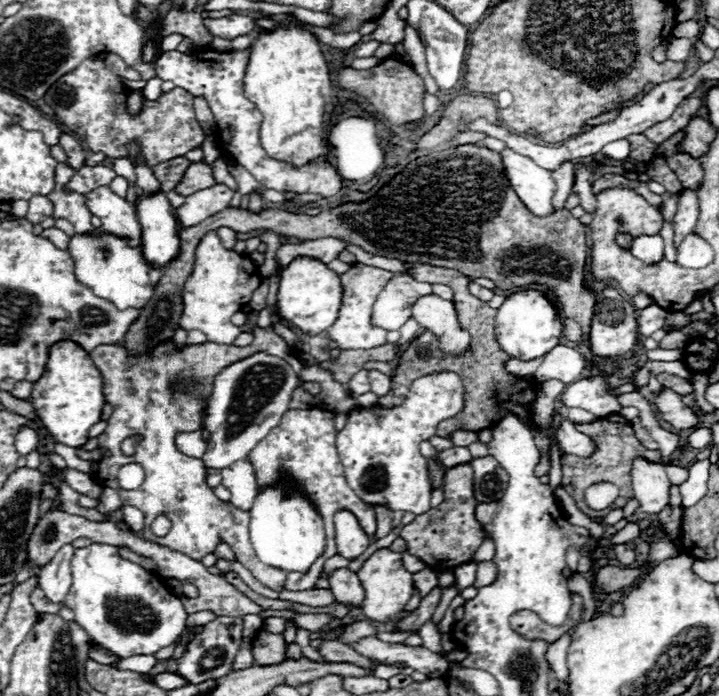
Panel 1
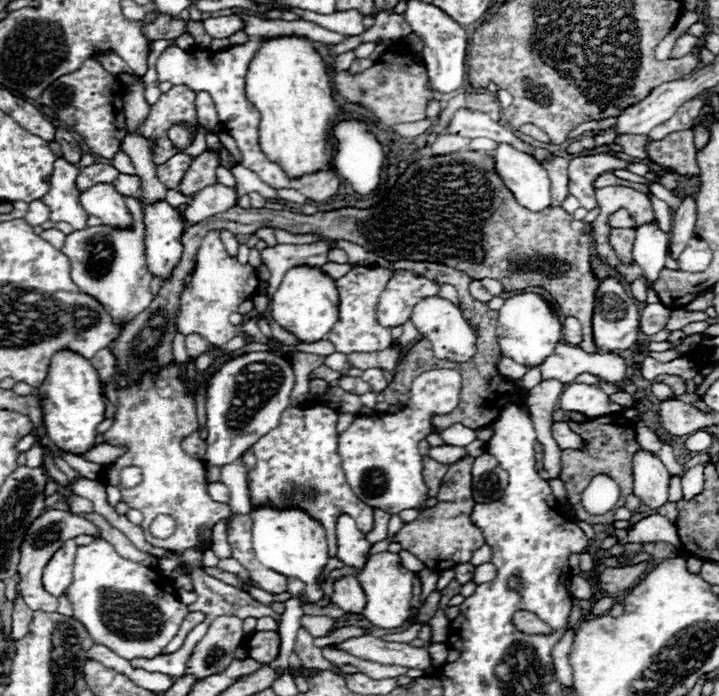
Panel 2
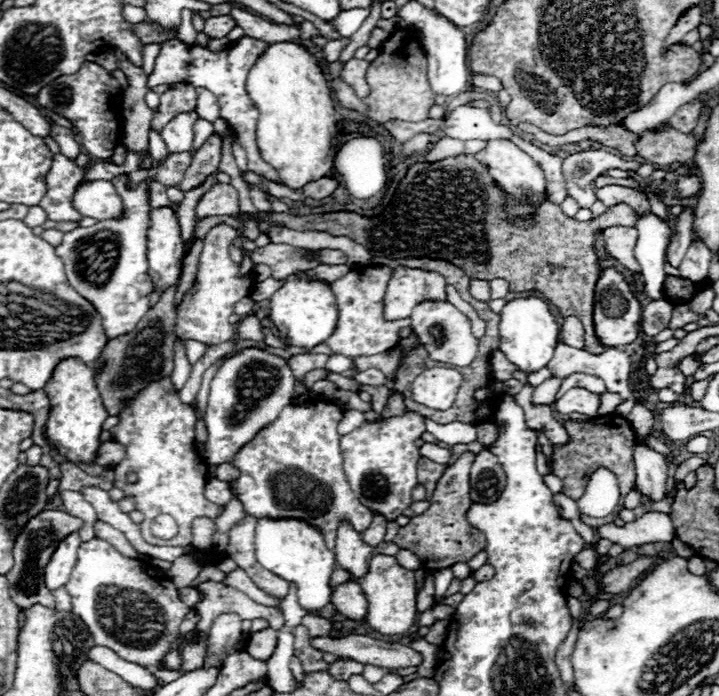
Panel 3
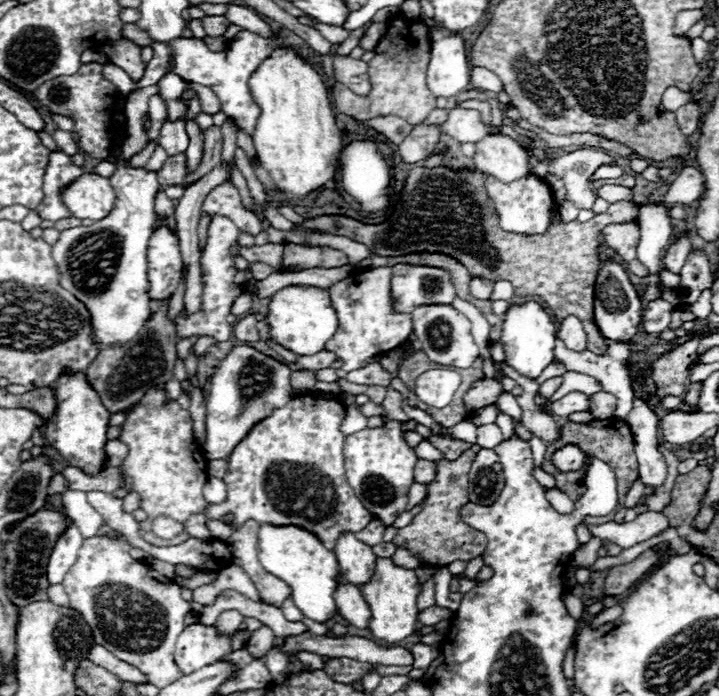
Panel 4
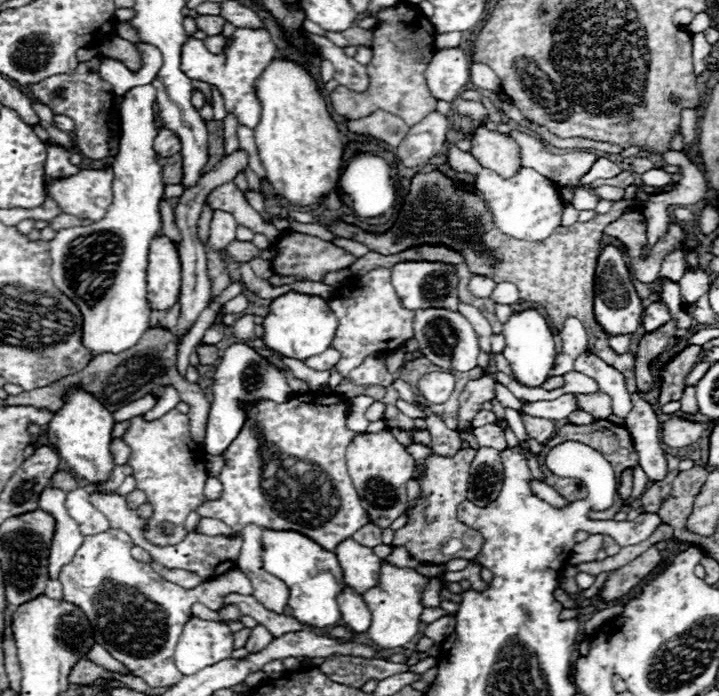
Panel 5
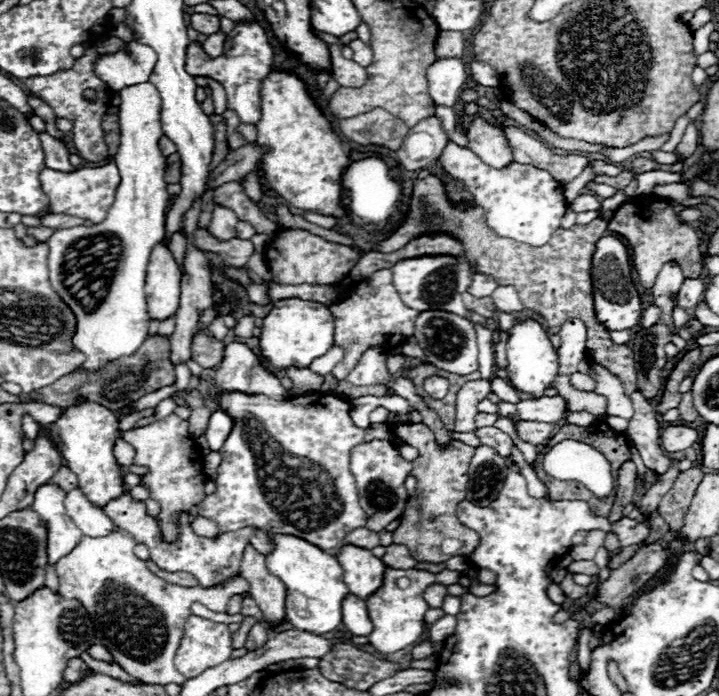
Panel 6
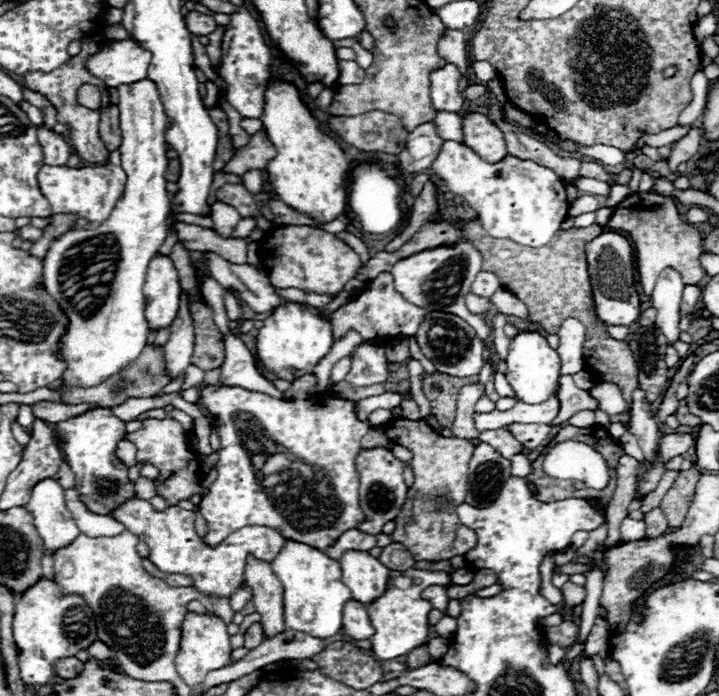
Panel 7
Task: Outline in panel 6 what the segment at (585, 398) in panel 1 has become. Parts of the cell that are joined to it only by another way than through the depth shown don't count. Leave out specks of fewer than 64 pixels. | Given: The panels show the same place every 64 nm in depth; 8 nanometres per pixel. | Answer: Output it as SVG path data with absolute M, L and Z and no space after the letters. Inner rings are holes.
M562 396L554 398L540 398L540 400L522 400L516 404L520 420L540 420L540 422L558 422L566 418L568 404Z

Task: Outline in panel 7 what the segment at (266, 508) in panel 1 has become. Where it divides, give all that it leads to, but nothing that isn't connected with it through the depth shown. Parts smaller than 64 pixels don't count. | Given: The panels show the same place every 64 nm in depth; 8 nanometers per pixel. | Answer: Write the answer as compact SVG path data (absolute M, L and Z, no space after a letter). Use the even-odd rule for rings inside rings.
M286 540L270 566L284 586L286 628L306 632L316 638L330 638L342 630L342 608L352 598L352 594L348 592L348 586L340 580L342 568L336 560L308 544Z

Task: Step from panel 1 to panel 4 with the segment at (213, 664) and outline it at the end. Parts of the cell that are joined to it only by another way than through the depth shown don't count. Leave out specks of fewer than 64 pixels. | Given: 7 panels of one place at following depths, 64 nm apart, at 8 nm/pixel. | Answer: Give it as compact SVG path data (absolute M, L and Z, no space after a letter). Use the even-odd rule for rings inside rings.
M228 610L228 612L222 612L216 620L216 630L218 632L224 632L228 636L234 636L238 630L240 630L240 624L244 622L244 616L236 610Z

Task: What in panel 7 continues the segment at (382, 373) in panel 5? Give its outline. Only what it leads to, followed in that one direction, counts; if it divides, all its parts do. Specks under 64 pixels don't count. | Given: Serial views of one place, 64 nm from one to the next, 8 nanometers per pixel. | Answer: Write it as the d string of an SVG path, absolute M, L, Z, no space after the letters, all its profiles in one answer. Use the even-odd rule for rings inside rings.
M362 344L352 354L352 368L346 382L354 386L370 386L388 380L386 354L382 344Z

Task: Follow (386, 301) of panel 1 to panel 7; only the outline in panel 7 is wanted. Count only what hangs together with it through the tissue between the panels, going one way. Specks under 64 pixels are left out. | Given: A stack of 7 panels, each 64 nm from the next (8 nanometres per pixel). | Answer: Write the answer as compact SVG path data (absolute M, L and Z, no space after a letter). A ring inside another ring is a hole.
M460 242L456 248L436 248L432 252L420 252L416 256L408 256L394 264L394 288L414 306L424 308L426 312L448 312L460 318L474 318L466 304L464 296L470 292L470 286L476 274L482 270L482 256L468 242Z

